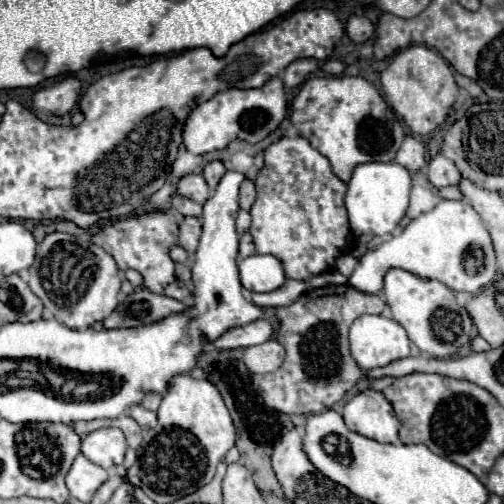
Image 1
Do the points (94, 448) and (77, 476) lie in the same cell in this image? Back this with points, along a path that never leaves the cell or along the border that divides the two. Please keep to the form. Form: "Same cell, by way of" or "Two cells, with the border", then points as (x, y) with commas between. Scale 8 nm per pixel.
Two cells, with the border (81, 452), (90, 461), (92, 461), (92, 463), (96, 463), (96, 465), (99, 465), (100, 467), (103, 467), (104, 469), (107, 469), (111, 472)

